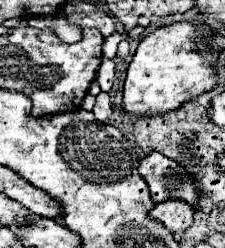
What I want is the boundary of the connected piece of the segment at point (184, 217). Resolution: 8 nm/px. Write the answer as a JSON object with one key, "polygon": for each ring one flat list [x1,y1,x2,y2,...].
{"polygon":[[165,200,161,204,155,204,155,208,149,212,149,218,155,218,163,222,171,232,187,230,193,224,195,208,183,200]]}

